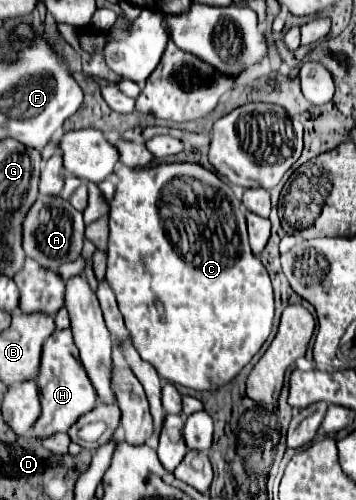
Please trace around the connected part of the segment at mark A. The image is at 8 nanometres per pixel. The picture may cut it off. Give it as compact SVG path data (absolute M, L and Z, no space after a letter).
M40 195L36 199L36 205L28 211L28 217L24 221L24 251L30 259L36 259L46 269L56 271L62 263L76 261L82 253L84 245L84 221L82 213L76 211L68 201L62 197L50 197Z

